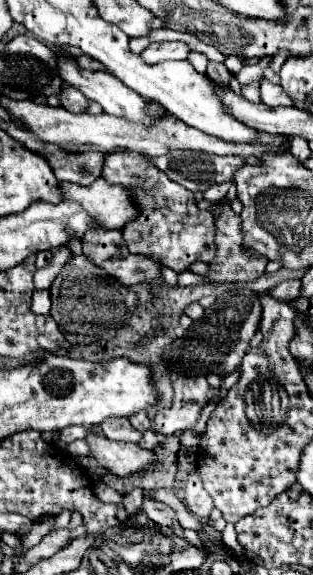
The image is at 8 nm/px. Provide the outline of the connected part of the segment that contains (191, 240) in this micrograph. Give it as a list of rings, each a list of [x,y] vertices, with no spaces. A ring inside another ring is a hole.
[[[115,152],[107,154],[101,178],[109,184],[121,184],[129,188],[133,204],[139,210],[139,216],[125,224],[123,238],[131,254],[143,254],[159,260],[163,266],[177,272],[187,270],[195,262],[211,262],[215,256],[215,222],[207,210],[195,206],[191,192],[181,188],[177,182],[169,180],[165,172],[157,170],[153,158],[147,158],[137,152]]]

